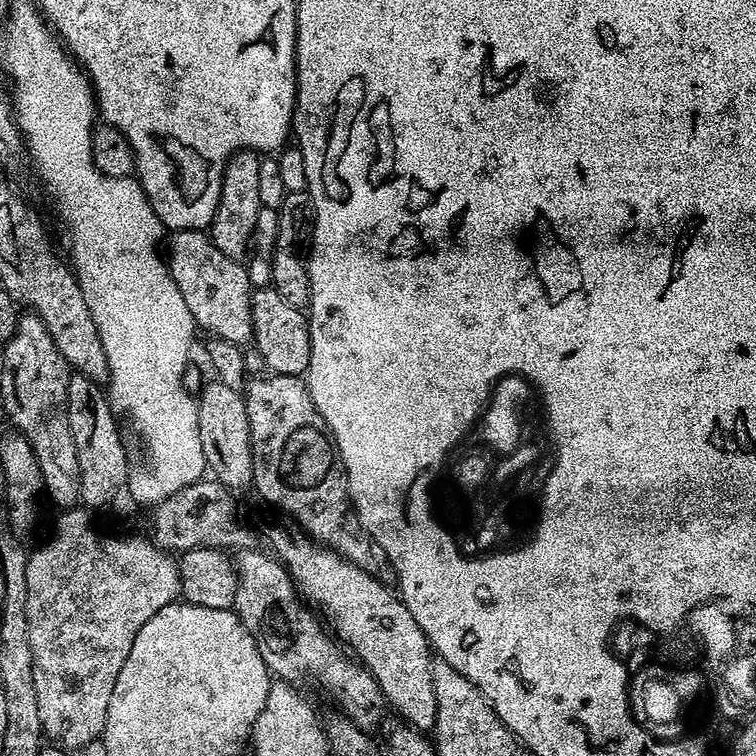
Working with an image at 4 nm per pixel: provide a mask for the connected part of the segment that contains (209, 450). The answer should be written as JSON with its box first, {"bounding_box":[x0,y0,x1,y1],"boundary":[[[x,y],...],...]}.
{"bounding_box":[196,380,252,490],"boundary":[[[210,380],[210,383],[198,392],[196,409],[198,410],[198,438],[201,439],[207,471],[229,490],[244,487],[247,489],[252,483],[252,443],[243,393],[230,390],[230,386],[226,386],[221,380]]]}

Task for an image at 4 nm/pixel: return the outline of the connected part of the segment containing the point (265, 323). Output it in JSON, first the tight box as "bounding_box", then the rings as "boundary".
{"bounding_box":[252,286,310,377],"boundary":[[[271,286],[252,293],[252,340],[262,354],[264,367],[277,376],[303,377],[310,366],[310,334],[308,318],[301,309],[279,296]]]}

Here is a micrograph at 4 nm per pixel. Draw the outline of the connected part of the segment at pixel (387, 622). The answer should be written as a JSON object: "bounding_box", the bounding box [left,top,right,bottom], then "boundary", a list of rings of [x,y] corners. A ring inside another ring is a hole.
{"bounding_box":[268,528,436,734],"boundary":[[[276,528],[268,540],[272,543],[275,559],[296,581],[296,591],[309,605],[319,609],[322,616],[324,611],[323,619],[330,628],[332,623],[331,631],[350,652],[352,647],[351,655],[368,669],[385,701],[396,707],[400,715],[397,717],[421,734],[431,733],[436,726],[436,699],[432,686],[434,653],[422,626],[414,622],[410,610],[406,610],[391,587],[387,588],[389,585],[385,581],[354,566],[324,545],[295,535],[291,536],[284,528]]]}

